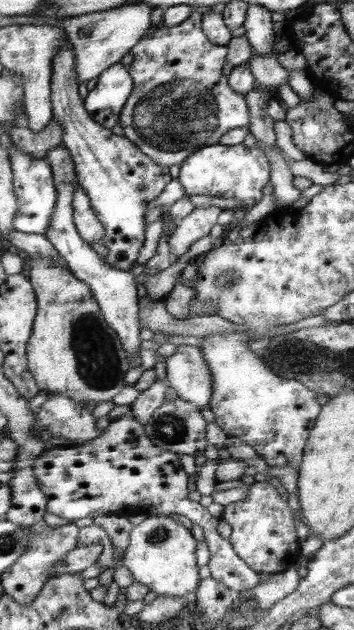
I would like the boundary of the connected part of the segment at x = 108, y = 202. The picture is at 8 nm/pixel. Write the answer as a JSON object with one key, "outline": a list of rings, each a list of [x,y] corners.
{"outline":[[[67,40],[62,43],[60,50],[52,59],[51,74],[51,101],[53,118],[57,119],[63,127],[62,146],[69,151],[73,163],[75,163],[76,178],[78,184],[85,190],[95,209],[101,225],[105,227],[106,237],[101,243],[109,249],[107,260],[109,265],[123,271],[130,271],[136,263],[139,250],[143,247],[145,233],[149,221],[147,219],[145,205],[153,204],[154,199],[163,191],[163,187],[171,181],[169,168],[159,166],[141,151],[127,137],[113,134],[113,131],[99,125],[92,115],[85,110],[84,99],[81,99],[76,74],[76,53],[74,45]]]}

